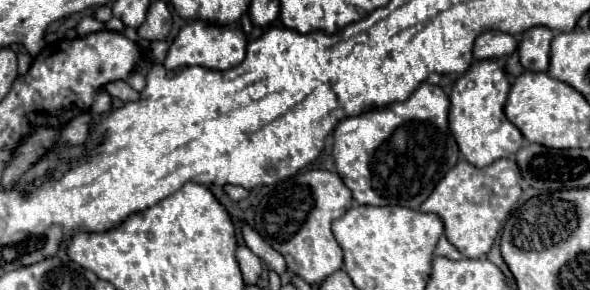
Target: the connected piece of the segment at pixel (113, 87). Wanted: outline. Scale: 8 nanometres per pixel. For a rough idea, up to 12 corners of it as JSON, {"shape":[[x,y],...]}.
{"shape":[[113,81],[107,89],[113,97],[129,103],[139,101],[135,89],[125,81]]}

